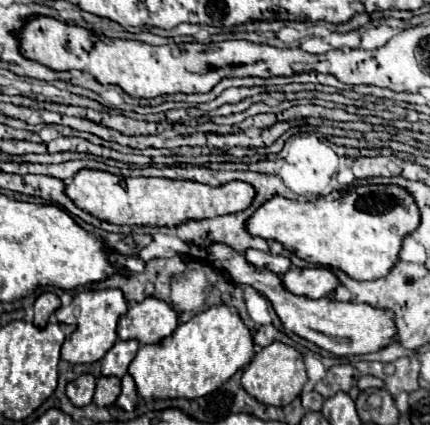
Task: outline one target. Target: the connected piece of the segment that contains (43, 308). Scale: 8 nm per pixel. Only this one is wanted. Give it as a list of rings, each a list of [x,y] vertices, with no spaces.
[[[41,293],[39,297],[37,297],[37,301],[35,301],[35,325],[39,327],[39,329],[45,329],[45,325],[49,323],[49,319],[51,319],[51,315],[59,309],[59,305],[61,305],[61,301],[59,301],[59,297],[55,295],[55,293]]]

